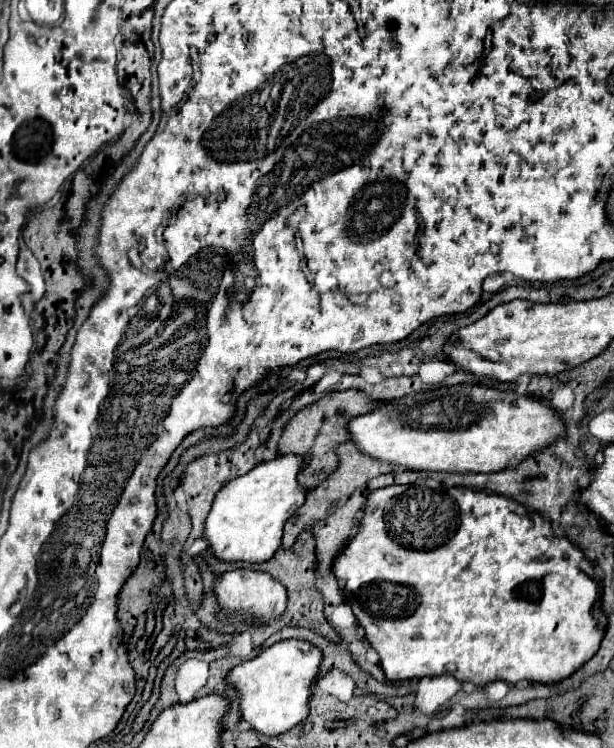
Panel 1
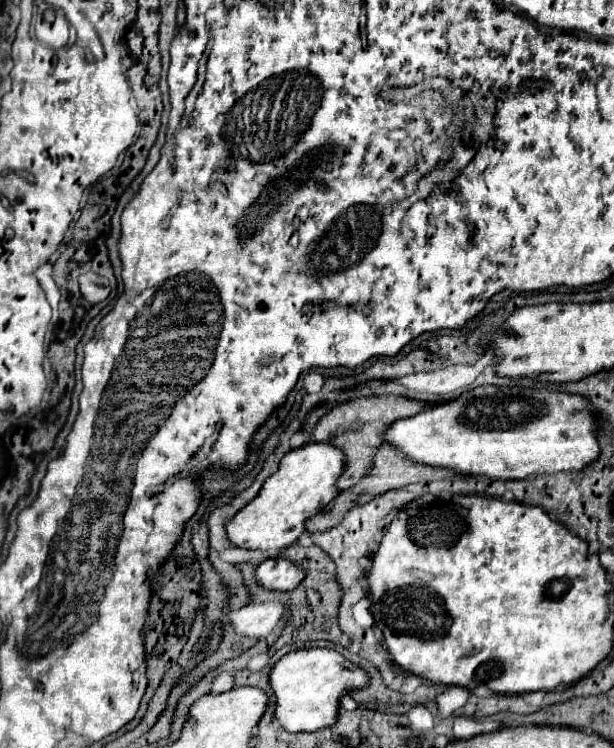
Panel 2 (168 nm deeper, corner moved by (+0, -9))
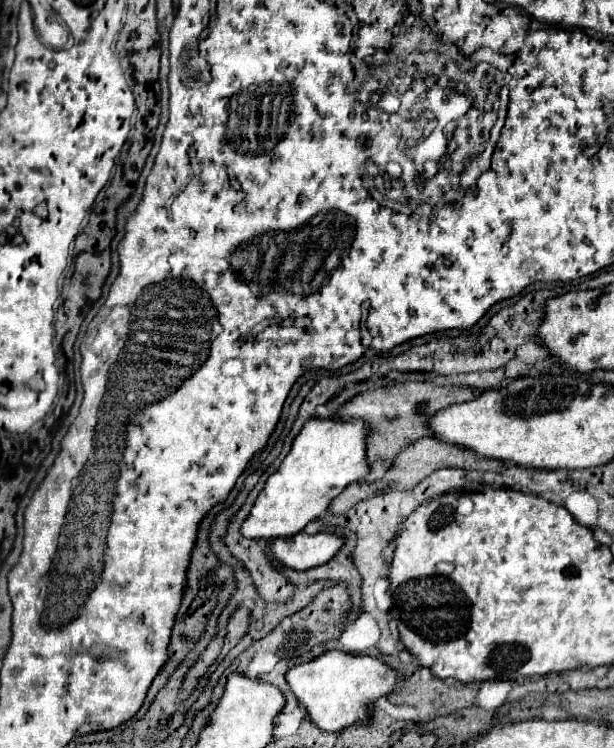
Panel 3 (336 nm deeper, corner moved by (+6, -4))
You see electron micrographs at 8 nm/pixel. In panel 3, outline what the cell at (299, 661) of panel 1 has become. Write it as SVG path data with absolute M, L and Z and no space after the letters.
M326 650L310 662L296 664L286 672L286 682L294 692L298 704L304 708L306 716L320 730L336 732L342 730L368 714L368 706L374 698L388 696L400 674L388 668L384 662L364 656L364 654L346 654L340 650Z

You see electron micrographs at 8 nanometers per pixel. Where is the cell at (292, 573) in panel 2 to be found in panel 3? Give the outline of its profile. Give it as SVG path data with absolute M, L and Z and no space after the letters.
M300 532L288 538L276 538L270 544L272 556L282 568L290 570L310 570L328 562L342 546L342 538L328 532L318 532L314 536Z

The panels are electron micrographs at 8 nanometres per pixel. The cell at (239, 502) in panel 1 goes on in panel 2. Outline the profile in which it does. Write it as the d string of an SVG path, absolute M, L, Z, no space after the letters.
M306 443L292 449L280 461L278 471L268 477L254 501L250 501L232 521L226 525L228 539L236 547L244 549L284 549L304 533L304 523L322 511L336 495L336 481L346 469L346 455L342 449L330 443Z

